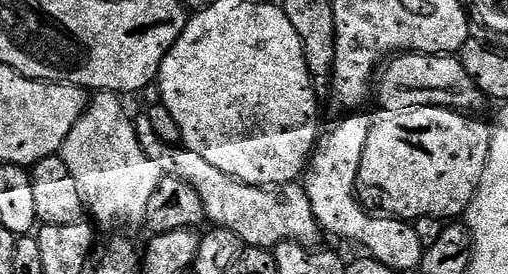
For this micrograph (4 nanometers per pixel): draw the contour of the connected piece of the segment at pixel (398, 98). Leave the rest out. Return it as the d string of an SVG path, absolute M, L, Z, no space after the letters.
M411 53L395 56L391 61L388 70L379 74L380 101L388 113L418 107L470 111L468 109L476 109L486 101L486 94L474 83L474 79L470 79L459 56Z

